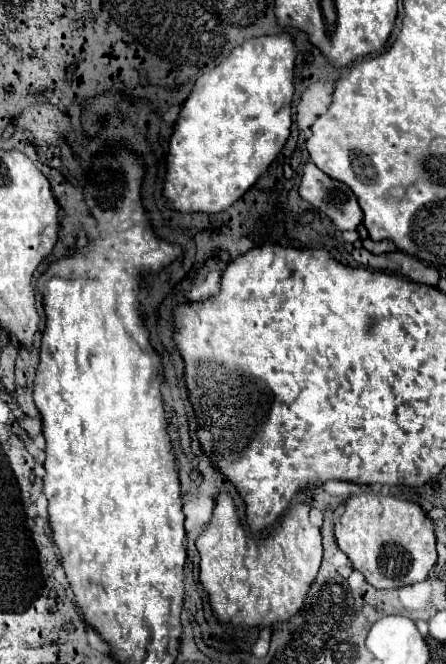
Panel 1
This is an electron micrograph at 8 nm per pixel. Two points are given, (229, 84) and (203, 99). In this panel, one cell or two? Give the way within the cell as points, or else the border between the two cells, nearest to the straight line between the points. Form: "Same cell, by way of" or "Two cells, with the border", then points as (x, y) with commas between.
Same cell, by way of (216, 91)

